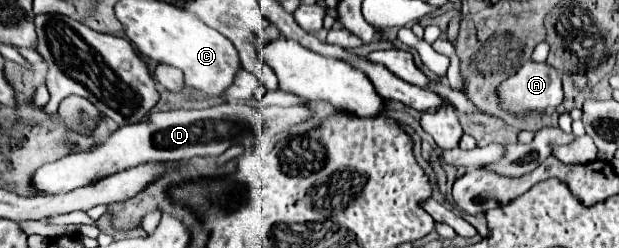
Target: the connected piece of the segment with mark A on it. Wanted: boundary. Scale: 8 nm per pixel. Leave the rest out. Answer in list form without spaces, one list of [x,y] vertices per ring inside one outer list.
[[[527,61],[513,77],[501,83],[499,87],[501,103],[505,109],[509,109],[515,115],[525,115],[527,111],[547,111],[549,107],[557,107],[563,101],[563,87],[559,73],[547,65],[547,63],[535,63]]]

